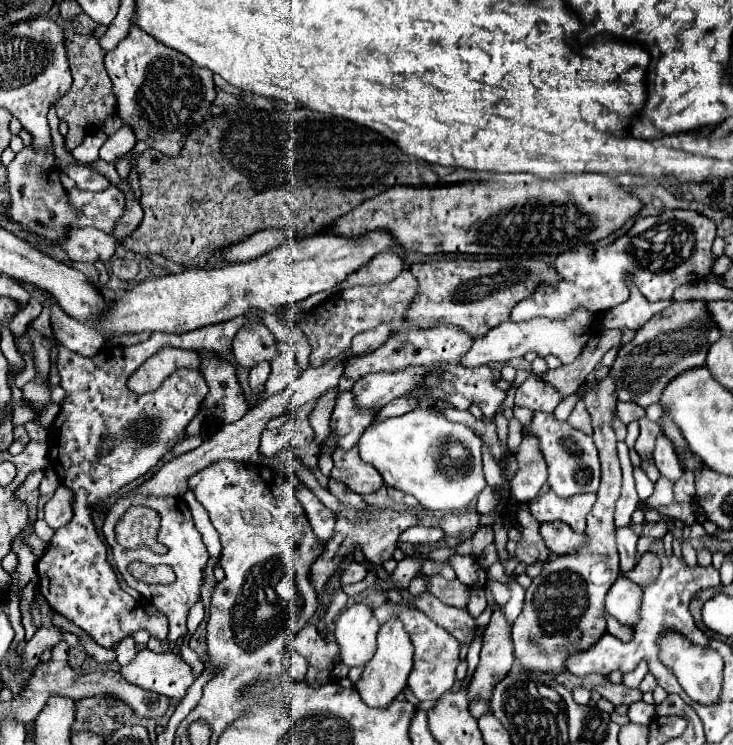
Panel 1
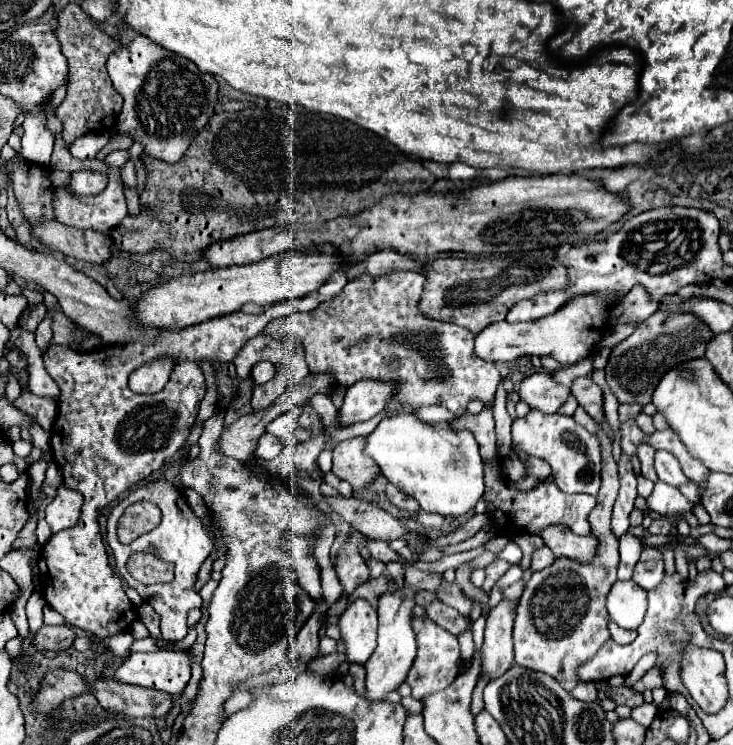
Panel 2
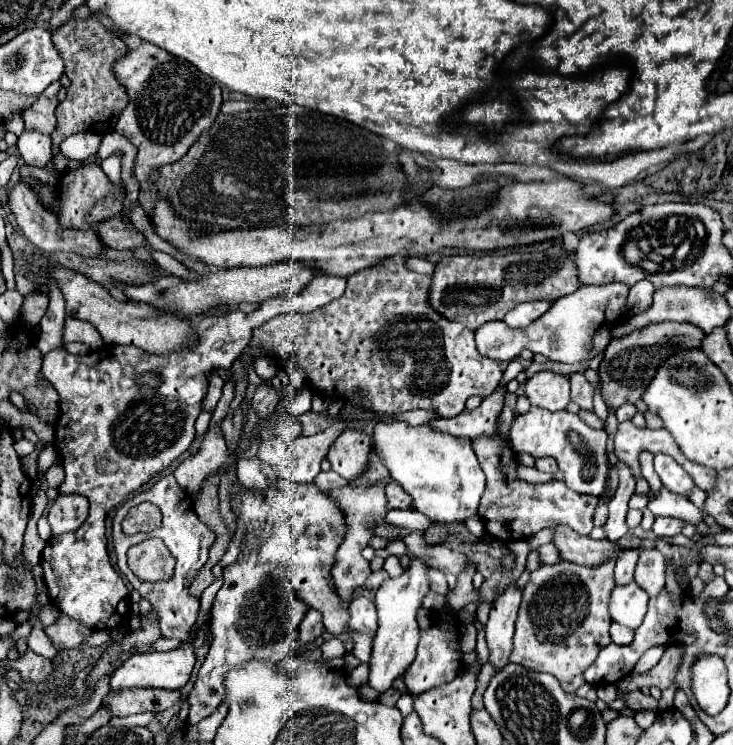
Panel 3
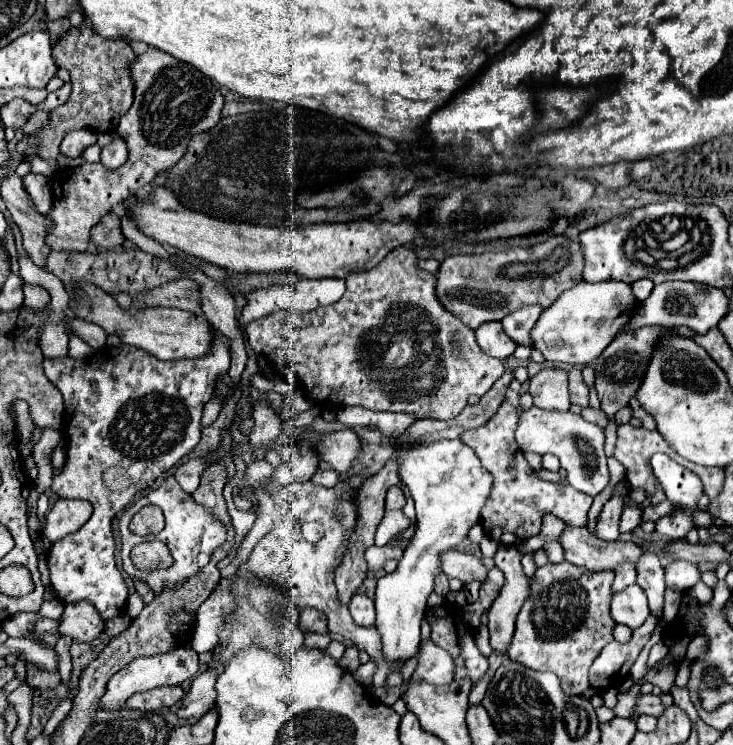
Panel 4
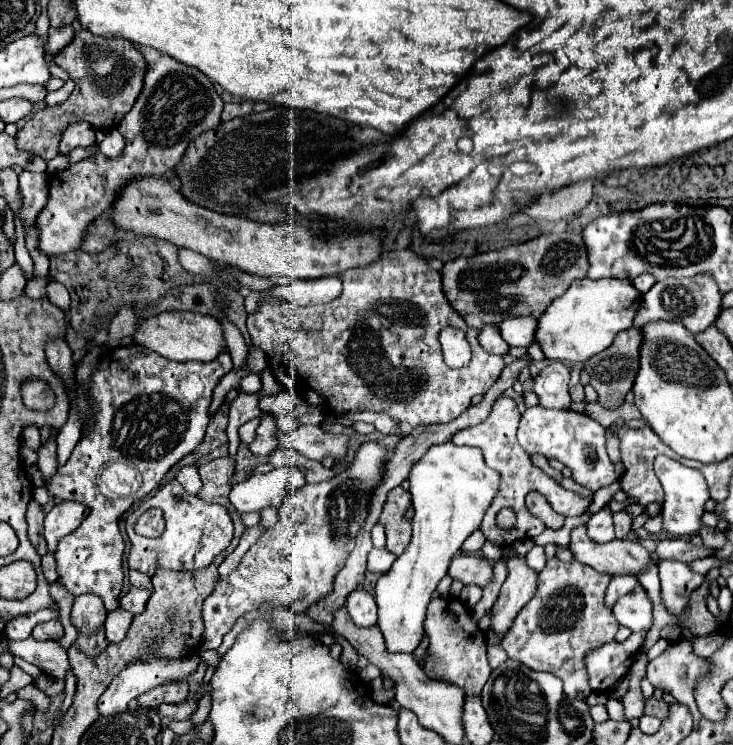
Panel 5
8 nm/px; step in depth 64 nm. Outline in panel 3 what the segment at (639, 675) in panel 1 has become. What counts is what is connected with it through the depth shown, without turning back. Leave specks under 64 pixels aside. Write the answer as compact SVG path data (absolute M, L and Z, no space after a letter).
M652 646L640 660L638 660L638 666L634 668L634 674L642 674L642 672L648 672L648 670L652 670L658 662L660 662L660 658L662 658L662 654L664 654L664 646Z

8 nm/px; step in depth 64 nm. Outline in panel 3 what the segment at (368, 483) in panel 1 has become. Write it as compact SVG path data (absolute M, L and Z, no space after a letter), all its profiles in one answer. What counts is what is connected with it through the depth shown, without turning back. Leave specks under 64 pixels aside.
M344 430L328 448L326 458L332 464L332 470L346 480L354 480L366 470L370 452L370 438L360 430Z

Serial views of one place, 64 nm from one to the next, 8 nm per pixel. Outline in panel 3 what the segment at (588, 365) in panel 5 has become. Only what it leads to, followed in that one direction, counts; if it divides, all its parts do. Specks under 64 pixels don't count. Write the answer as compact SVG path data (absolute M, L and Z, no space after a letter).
M652 324L646 328L640 328L628 336L614 338L608 348L604 350L604 358L598 368L598 376L602 378L602 398L608 404L608 418L606 418L606 432L612 438L616 434L616 408L620 408L626 402L640 400L644 394L644 388L648 386L648 380L654 376L656 368L660 366L660 358L668 358L676 348L700 348L700 340L704 338L704 332L700 332L692 324Z

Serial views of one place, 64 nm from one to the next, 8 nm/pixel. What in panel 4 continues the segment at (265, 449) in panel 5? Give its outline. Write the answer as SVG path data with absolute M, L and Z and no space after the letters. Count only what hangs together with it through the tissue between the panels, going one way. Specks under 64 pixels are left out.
M256 402L254 404L254 428L250 434L250 444L254 448L270 448L276 444L276 438L282 430L282 422L276 416L276 412L264 404L264 402Z

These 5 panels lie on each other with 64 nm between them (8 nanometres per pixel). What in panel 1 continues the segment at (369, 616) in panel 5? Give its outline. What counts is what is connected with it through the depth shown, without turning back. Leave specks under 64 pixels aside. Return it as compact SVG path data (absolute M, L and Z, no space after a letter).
M354 604L340 614L334 636L346 666L364 666L374 656L378 628L374 610L366 604Z

